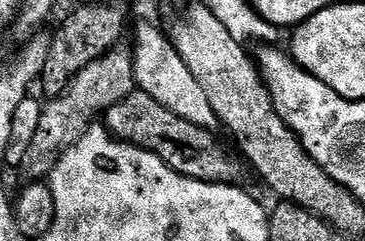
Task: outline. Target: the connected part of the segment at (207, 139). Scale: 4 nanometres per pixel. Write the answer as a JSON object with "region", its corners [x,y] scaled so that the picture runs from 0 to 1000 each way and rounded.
{"region":[[[378,378],[356,386],[342,411],[332,411],[332,427],[293,452],[288,498],[290,548],[307,573],[430,643],[430,660],[441,660],[466,701],[518,743],[586,768],[652,772],[663,755],[655,747],[666,734],[666,701],[671,705],[668,672],[652,647],[630,651],[581,539],[553,535],[474,477],[474,461],[441,444],[441,427],[430,427],[430,411],[416,411],[411,394]]]}

